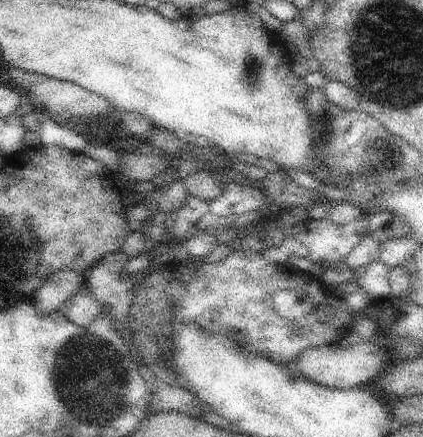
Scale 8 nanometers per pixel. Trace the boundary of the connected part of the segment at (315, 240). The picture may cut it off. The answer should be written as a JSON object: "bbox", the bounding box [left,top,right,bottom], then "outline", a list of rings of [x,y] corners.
{"bbox":[286,212,368,265],"outline":[[[365,212],[345,225],[337,225],[329,217],[308,219],[292,226],[286,231],[286,236],[303,243],[313,263],[321,265],[327,261],[331,265],[337,265],[337,261],[343,263],[368,234],[368,223],[368,214]]]}

